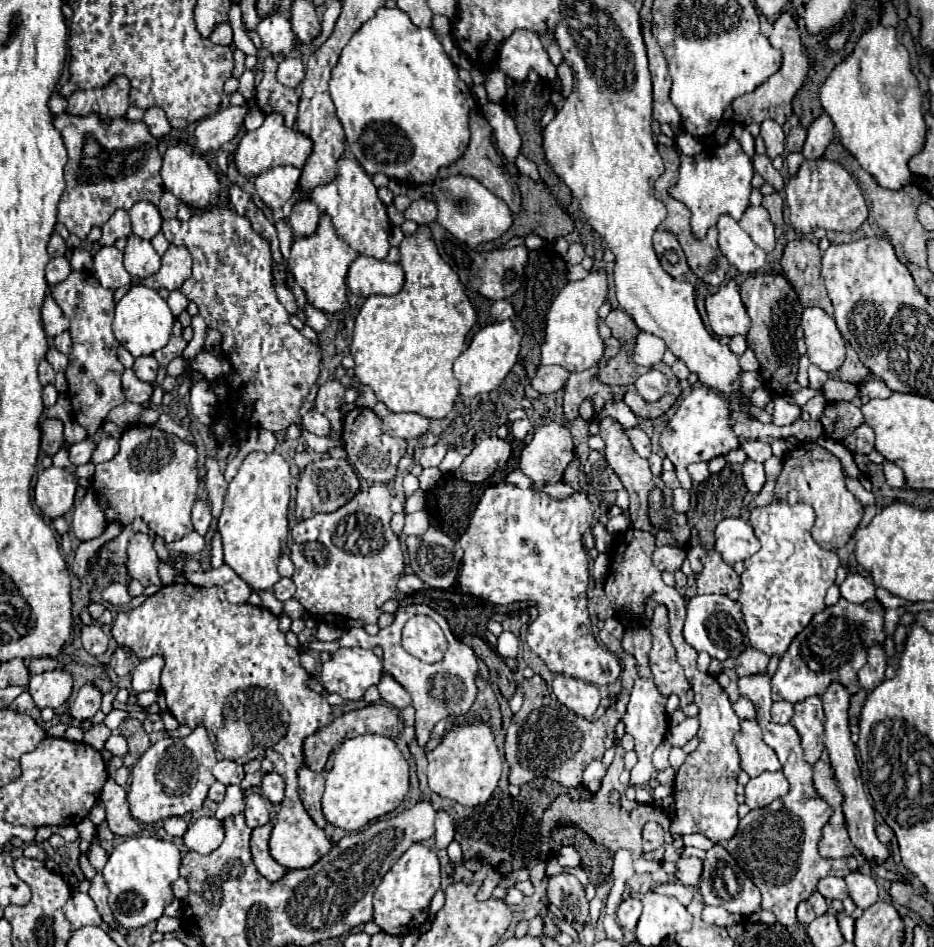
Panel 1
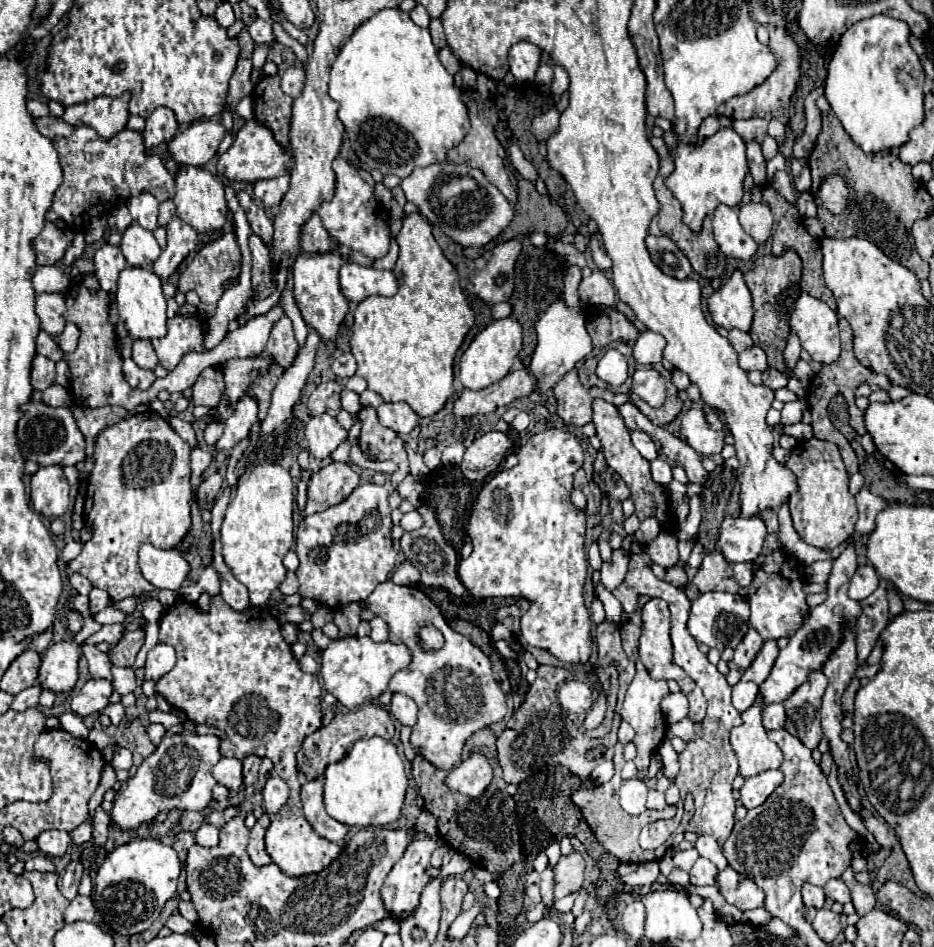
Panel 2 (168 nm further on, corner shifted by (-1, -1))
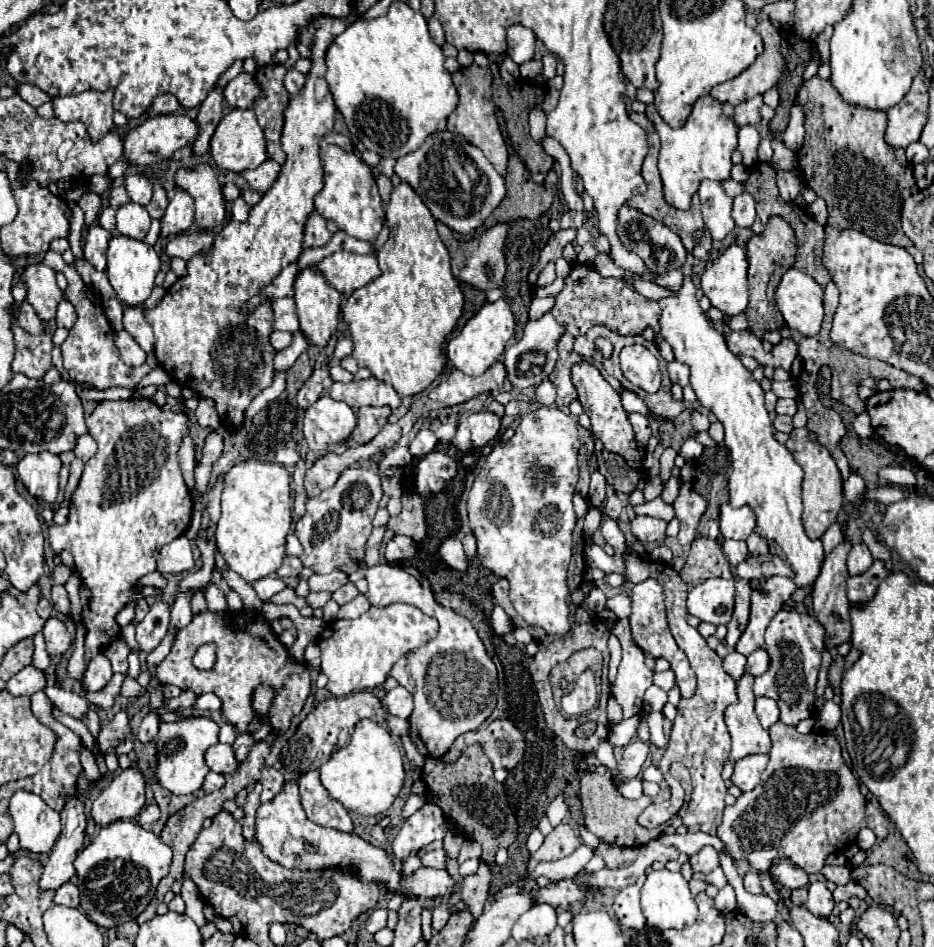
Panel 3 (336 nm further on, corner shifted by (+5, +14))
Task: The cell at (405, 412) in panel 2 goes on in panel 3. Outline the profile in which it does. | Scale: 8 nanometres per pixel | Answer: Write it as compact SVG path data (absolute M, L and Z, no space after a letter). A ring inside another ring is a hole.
M373 376L367 380L353 380L349 384L335 382L329 394L333 400L347 402L353 410L359 410L361 406L391 406L395 410L401 406L401 398L395 388Z

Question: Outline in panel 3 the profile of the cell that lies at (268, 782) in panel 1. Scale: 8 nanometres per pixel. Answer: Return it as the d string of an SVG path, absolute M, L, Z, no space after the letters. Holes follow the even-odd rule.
M265 768L263 770L263 776L261 776L261 784L263 784L263 792L261 792L261 802L269 802L271 798L275 798L283 784L285 784L285 778L279 770L275 768Z

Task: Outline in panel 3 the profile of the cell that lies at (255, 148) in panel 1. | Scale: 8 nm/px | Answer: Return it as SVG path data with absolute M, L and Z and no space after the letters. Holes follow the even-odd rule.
M231 110L229 114L225 114L211 138L211 148L209 148L215 164L223 170L231 170L231 172L243 172L247 168L257 168L259 164L263 164L267 160L267 152L265 152L265 136L263 130L257 124L255 112L253 110Z

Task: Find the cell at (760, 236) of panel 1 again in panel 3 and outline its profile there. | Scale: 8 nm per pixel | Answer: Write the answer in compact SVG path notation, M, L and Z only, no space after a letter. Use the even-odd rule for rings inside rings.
M743 192L733 198L733 212L731 212L735 226L749 228L755 222L755 200L751 194Z

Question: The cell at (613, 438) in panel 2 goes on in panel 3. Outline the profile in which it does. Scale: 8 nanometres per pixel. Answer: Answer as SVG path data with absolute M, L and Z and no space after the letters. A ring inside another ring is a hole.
M591 362L573 364L571 380L573 380L573 386L577 388L579 402L581 402L583 410L587 408L587 414L591 418L593 436L599 438L609 452L615 452L615 454L623 456L635 470L643 472L643 464L641 464L643 458L641 458L641 454L637 450L637 444L635 444L635 438L633 438L633 428L629 424L629 420L627 420L627 412L621 406L619 394L611 388L611 384L601 376L601 372Z

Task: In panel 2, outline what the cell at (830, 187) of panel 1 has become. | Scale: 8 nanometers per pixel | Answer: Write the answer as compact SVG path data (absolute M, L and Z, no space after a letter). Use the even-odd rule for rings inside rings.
M837 173L827 175L817 191L811 191L815 199L821 201L821 207L825 207L831 215L841 215L845 211L845 203L849 197L849 187L845 179Z

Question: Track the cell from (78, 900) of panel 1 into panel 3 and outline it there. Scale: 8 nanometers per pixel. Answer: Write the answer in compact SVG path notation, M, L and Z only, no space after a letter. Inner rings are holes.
M71 882L63 884L61 888L55 890L55 898L53 898L55 904L63 904L63 906L71 906L71 908L77 908L79 906L79 888Z

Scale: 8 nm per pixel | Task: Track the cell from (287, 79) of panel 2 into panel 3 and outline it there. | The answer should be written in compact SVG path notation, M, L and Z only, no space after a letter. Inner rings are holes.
M295 68L287 70L287 74L285 74L285 88L287 88L287 92L291 96L297 96L301 92L303 84L305 84L305 76L301 72L297 72Z

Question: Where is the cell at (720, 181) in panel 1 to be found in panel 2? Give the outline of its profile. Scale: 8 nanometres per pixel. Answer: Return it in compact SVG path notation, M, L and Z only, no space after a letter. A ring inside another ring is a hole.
M731 127L719 129L699 147L675 143L671 147L671 155L675 161L675 171L665 179L665 185L683 205L683 221L693 233L701 231L703 219L713 215L717 205L735 207L741 203L745 193L743 181L749 173L749 165L745 157L745 141Z

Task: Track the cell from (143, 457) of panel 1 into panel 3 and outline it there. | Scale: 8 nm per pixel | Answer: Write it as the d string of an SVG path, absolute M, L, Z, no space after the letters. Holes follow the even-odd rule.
M131 398L131 400L125 400L125 402L99 402L97 408L93 410L93 414L87 418L87 428L89 428L89 434L95 438L97 442L97 454L85 464L85 470L83 470L83 476L81 476L81 482L77 486L77 490L73 492L71 496L71 504L69 504L69 518L63 526L57 526L53 524L47 532L47 538L49 538L49 544L55 552L61 552L61 550L69 550L75 558L75 568L79 572L79 578L81 578L81 588L79 588L79 596L81 596L81 606L83 606L83 612L81 612L81 622L87 630L85 634L85 662L89 662L93 656L97 656L99 652L103 652L111 642L117 640L117 636L121 634L121 628L119 624L115 622L115 616L119 610L123 610L129 602L133 602L133 596L135 596L135 586L137 582L155 570L155 556L159 552L159 548L163 544L169 544L171 540L179 538L185 534L185 530L189 528L189 522L191 522L191 512L193 512L193 500L191 500L191 492L189 488L185 486L183 482L183 476L181 476L181 470L179 470L179 460L177 460L177 450L183 442L183 436L189 434L189 420L183 412L165 412L161 410L155 402L147 400L147 398Z

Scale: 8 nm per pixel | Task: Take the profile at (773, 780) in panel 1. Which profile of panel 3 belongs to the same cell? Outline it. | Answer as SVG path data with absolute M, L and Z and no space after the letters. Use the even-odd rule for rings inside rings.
M755 754L755 756L745 756L743 760L735 760L731 782L739 786L743 792L753 790L761 782L761 774L767 762L769 762L767 754Z

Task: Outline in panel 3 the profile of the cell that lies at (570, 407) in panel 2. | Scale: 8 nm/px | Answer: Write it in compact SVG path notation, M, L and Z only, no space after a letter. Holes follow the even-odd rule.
M581 262L571 264L571 270L565 278L565 286L557 294L555 304L549 312L555 316L555 320L559 320L559 324L565 326L565 332L557 344L559 358L557 358L555 370L549 376L549 380L557 388L557 400L555 400L557 406L569 406L569 402L577 398L575 386L571 382L569 350L573 348L573 342L579 334L585 334L595 324L603 324L617 334L641 334L645 328L659 330L659 302L657 300L649 300L641 296L637 290L633 290L629 284L625 284L625 280L605 278L599 272L595 272L593 266L587 266Z

